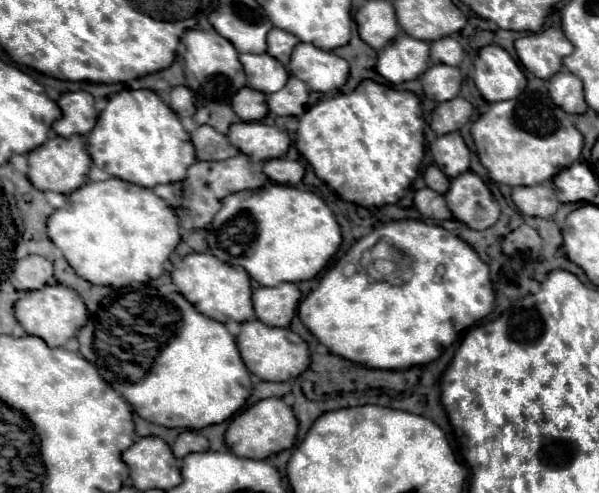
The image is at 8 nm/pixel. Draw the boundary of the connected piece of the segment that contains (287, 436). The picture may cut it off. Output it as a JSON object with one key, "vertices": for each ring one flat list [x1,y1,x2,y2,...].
{"vertices":[[278,397,262,399,250,409,242,411,232,419,232,423,226,429,226,445,232,449,238,457,248,459,268,459,274,453,280,453,284,449,290,449,294,445,298,431,298,421,292,413,292,409]]}

